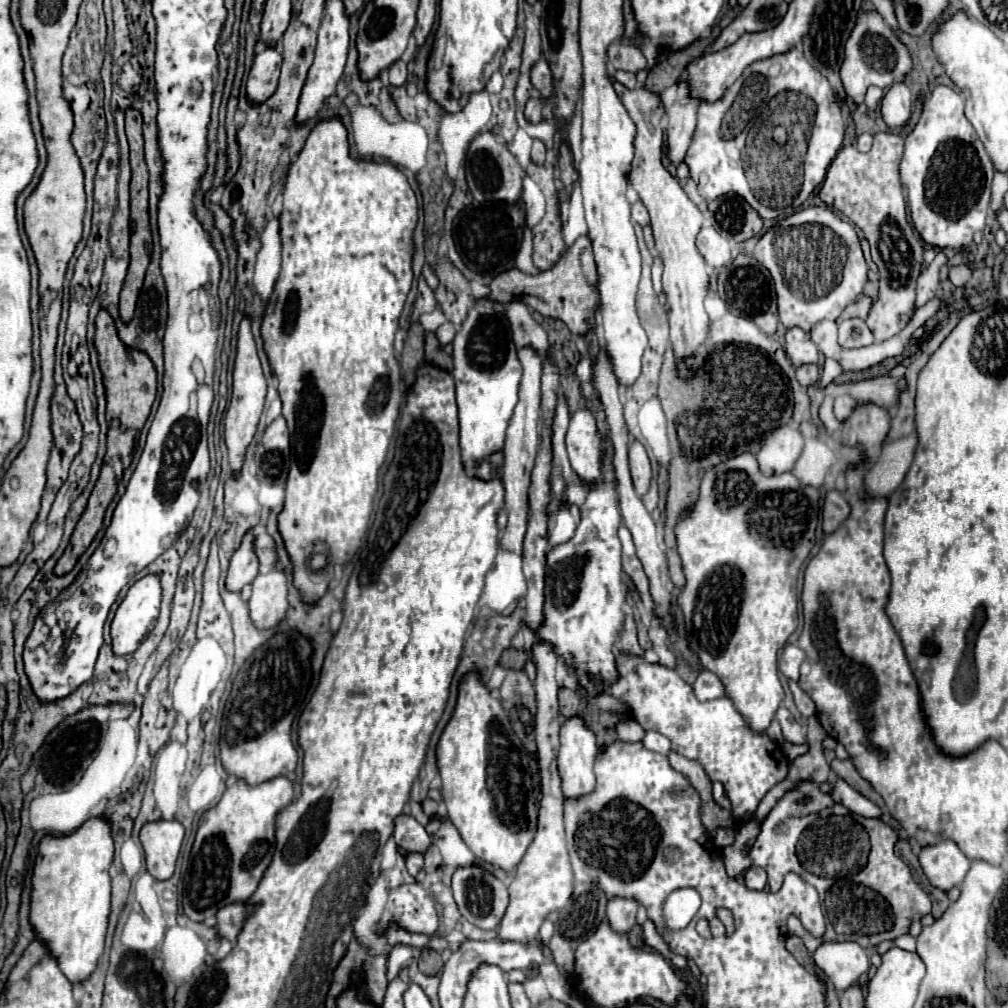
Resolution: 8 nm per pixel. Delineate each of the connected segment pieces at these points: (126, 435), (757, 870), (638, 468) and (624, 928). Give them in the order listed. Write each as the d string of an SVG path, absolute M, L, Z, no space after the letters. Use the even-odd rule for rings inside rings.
M100 310L96 316L96 334L94 334L94 348L98 352L98 364L102 370L102 380L106 388L106 420L108 420L108 452L112 456L132 458L132 450L136 438L150 416L152 402L156 398L156 370L152 360L144 356L140 350L126 348L114 328L114 320L108 316L106 310Z
M750 866L744 872L744 882L750 890L764 890L766 886L766 872L760 866Z
M634 442L630 446L630 472L632 472L632 482L638 492L638 496L644 496L650 488L652 480L652 470L650 470L650 460L646 454L646 448L640 442Z
M612 898L606 906L606 918L614 932L628 934L632 926L636 924L636 900L624 900L624 898Z

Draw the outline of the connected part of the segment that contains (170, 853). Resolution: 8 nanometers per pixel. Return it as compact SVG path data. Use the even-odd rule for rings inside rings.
M178 820L148 822L140 830L140 842L146 854L146 868L156 880L168 880L174 872L184 826Z

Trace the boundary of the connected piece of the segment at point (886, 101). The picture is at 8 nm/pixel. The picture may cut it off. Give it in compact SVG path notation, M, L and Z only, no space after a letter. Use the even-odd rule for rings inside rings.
M900 82L892 84L880 100L880 116L890 128L904 126L912 116L912 92Z

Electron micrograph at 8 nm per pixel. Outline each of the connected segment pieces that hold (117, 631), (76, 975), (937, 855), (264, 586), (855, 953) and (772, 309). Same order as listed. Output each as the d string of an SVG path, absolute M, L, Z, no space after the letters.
M148 574L144 578L140 578L138 582L132 584L132 588L126 592L122 604L118 606L114 620L110 624L110 636L112 636L112 652L116 656L126 656L132 654L142 638L154 628L158 612L160 612L160 596L162 596L162 588L160 588L160 578L154 574Z
M100 818L84 822L76 832L68 836L44 836L34 862L32 874L32 894L30 894L30 924L36 938L48 948L48 952L58 960L62 974L72 982L80 984L90 978L96 970L98 958L104 950L104 936L108 928L110 914L110 876L108 868L114 856L114 842L108 824Z
M942 840L940 844L922 848L918 858L930 884L944 892L960 886L970 868L970 860L952 840Z
M278 568L268 574L258 574L252 582L252 596L248 600L250 618L256 628L274 628L288 610L286 576Z
M824 942L814 952L814 962L832 980L838 994L848 990L870 970L870 958L856 942Z
M740 254L730 266L722 268L718 276L718 292L724 292L726 304L730 306L730 310L736 308L738 314L754 320L756 326L760 326L766 334L776 332L778 310L776 310L776 292L774 292L772 276L756 258Z

